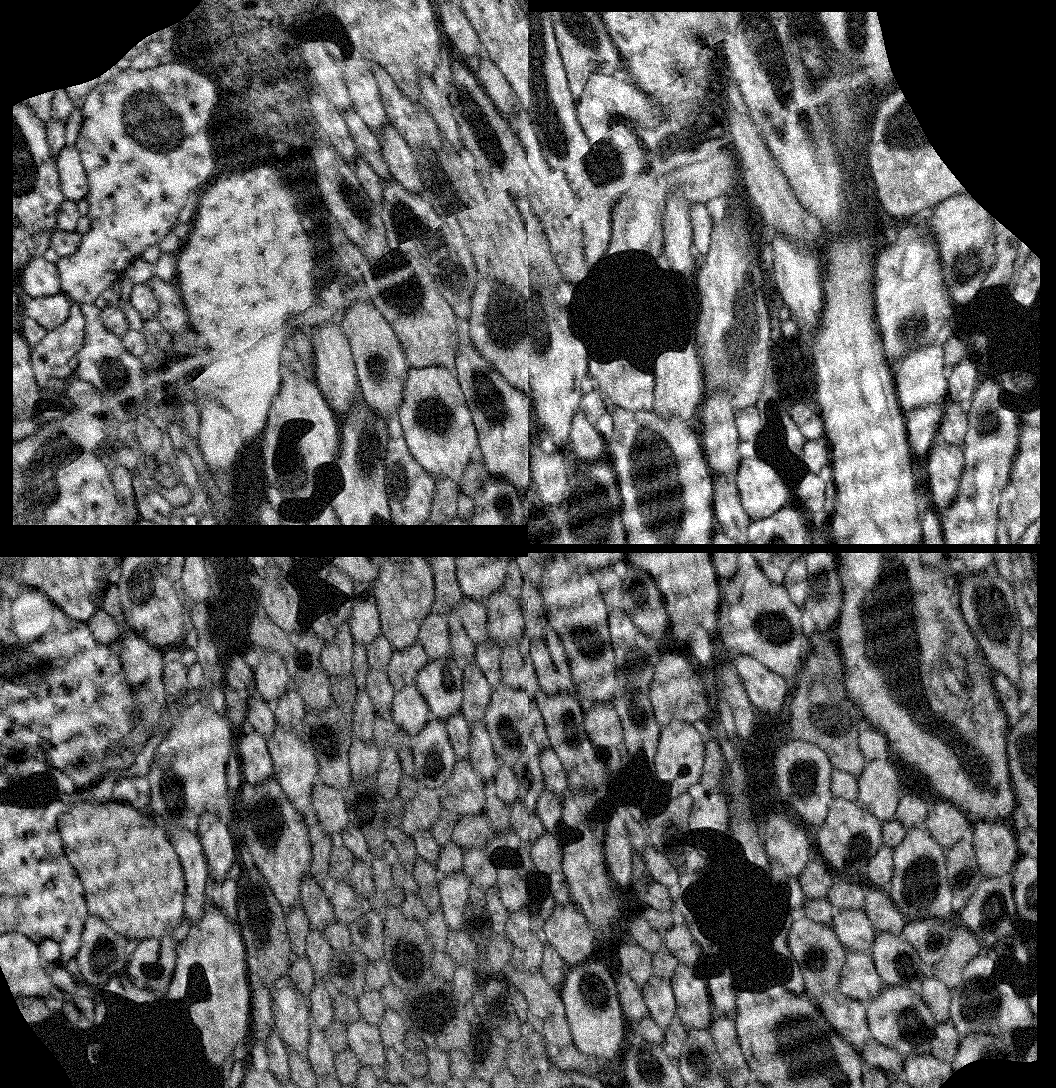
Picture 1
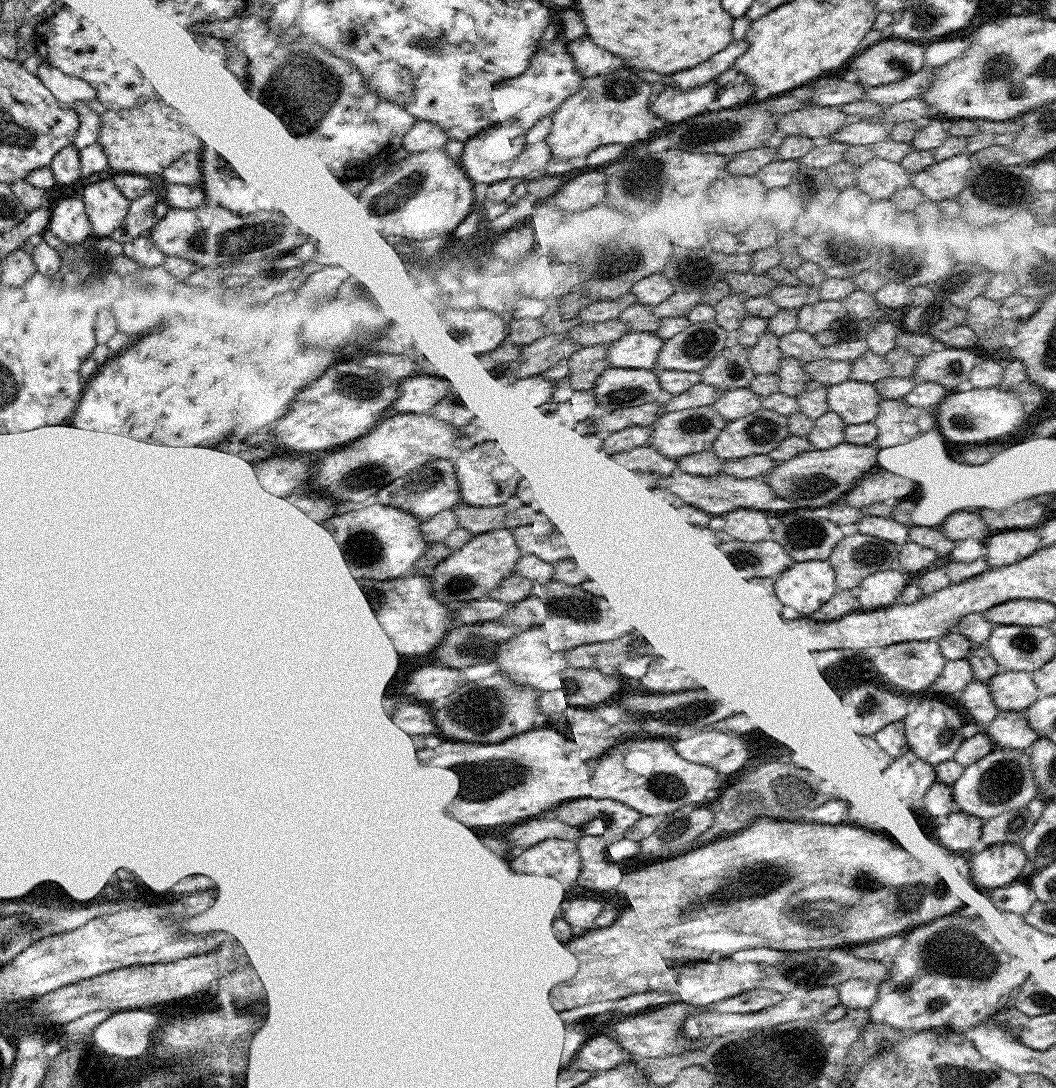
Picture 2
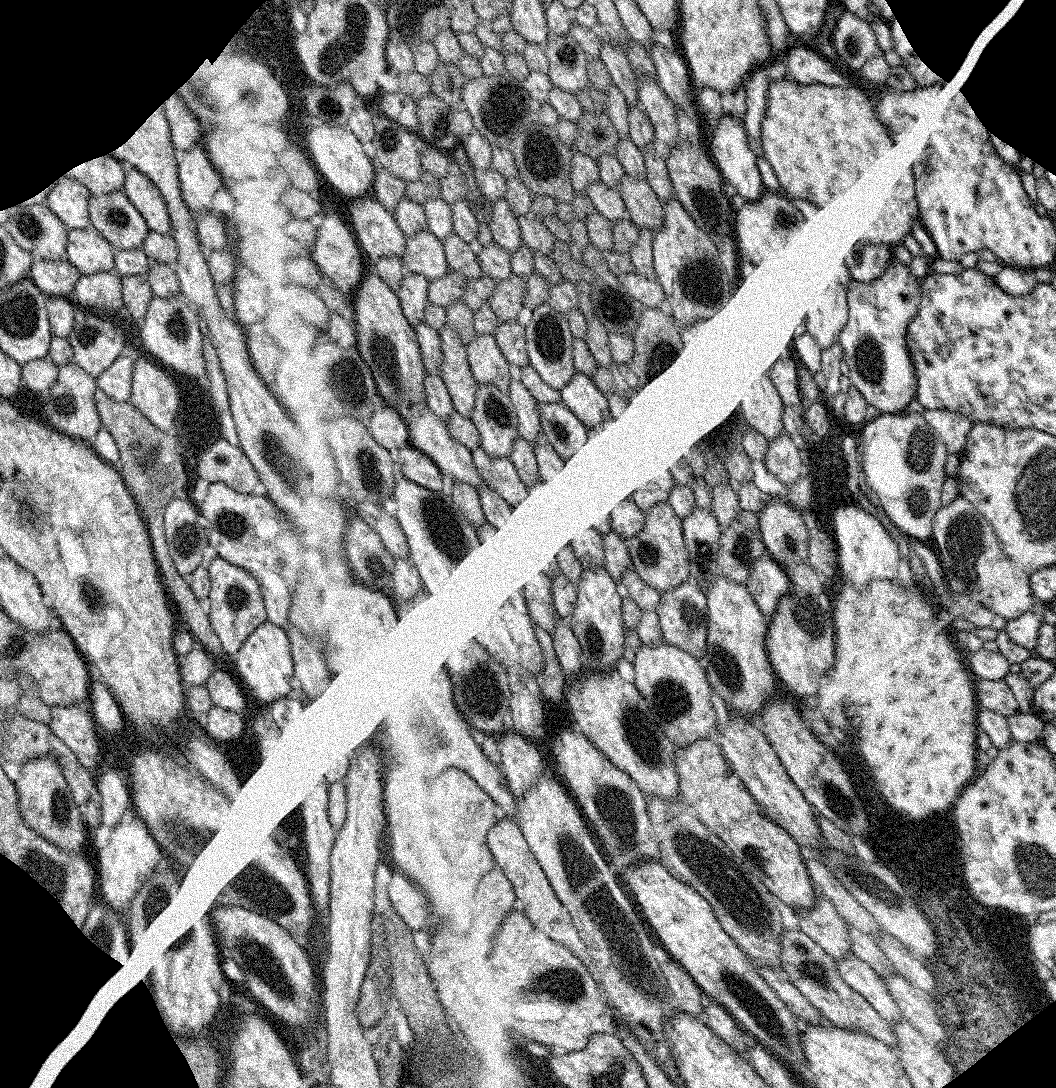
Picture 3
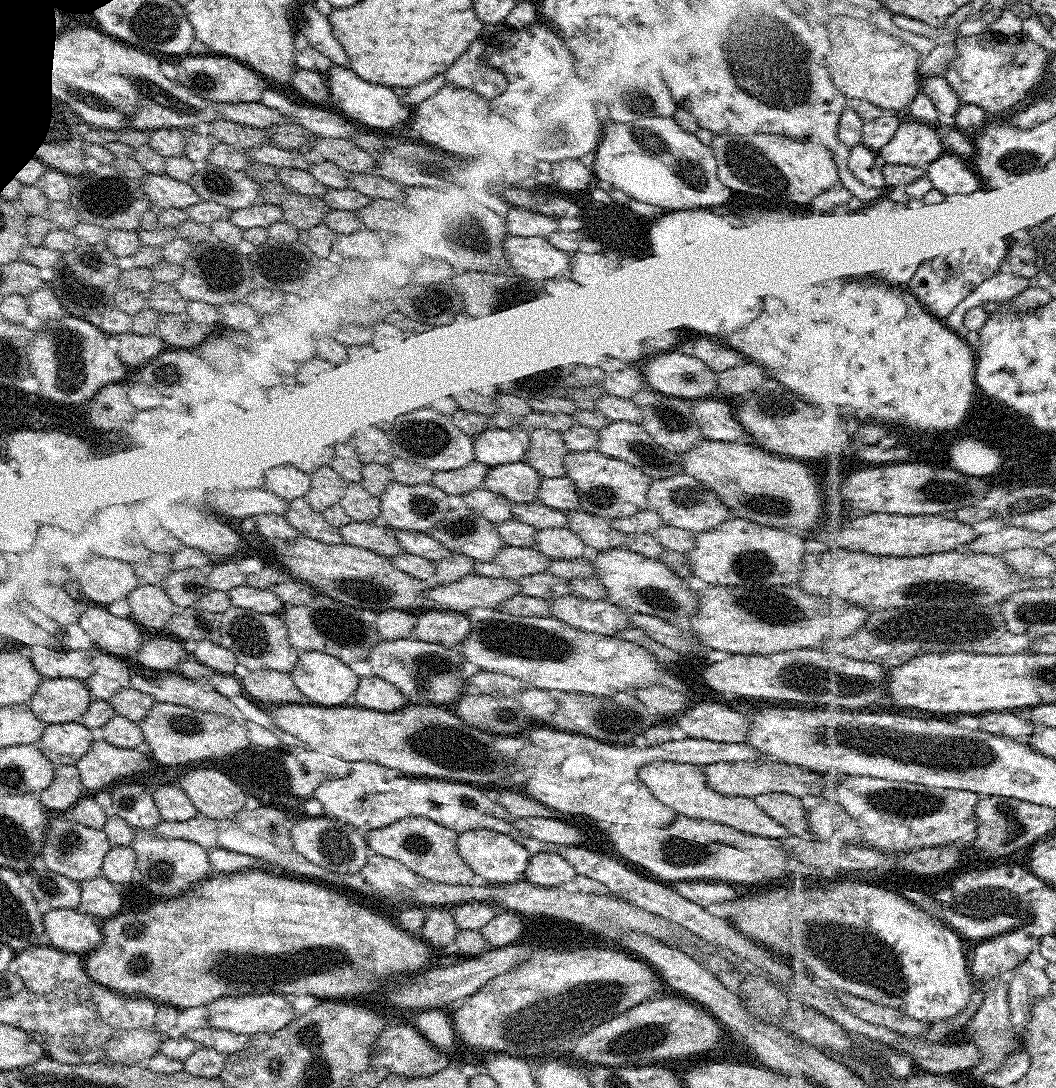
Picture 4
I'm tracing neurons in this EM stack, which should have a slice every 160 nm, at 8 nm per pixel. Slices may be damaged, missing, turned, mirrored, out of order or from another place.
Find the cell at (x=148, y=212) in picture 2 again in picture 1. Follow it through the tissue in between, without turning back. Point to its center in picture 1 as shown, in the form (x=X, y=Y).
(x=51, y=368)

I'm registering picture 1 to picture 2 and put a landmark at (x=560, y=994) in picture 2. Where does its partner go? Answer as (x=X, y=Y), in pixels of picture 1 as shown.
(x=885, y=424)

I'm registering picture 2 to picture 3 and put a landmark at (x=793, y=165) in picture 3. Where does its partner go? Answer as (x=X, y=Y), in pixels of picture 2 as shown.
(x=671, y=49)

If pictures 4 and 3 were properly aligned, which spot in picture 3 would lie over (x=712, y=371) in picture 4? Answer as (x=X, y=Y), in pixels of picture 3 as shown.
(x=816, y=574)

